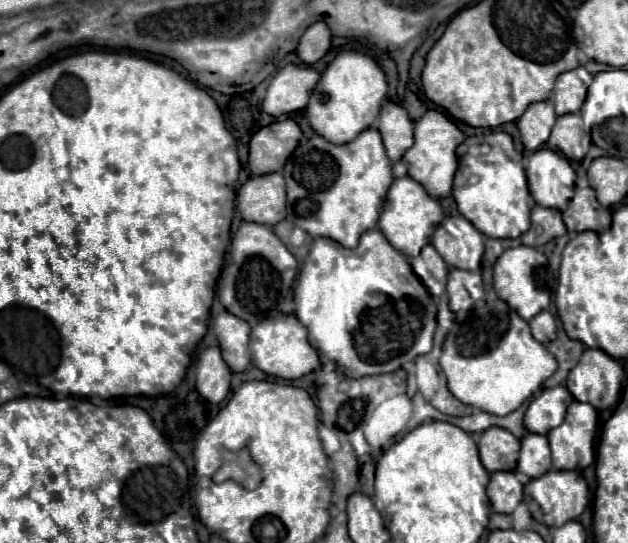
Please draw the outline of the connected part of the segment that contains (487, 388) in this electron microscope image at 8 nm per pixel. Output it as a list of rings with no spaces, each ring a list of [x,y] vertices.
[[[501,304],[499,310],[483,310],[483,316],[477,310],[455,320],[445,338],[439,366],[457,400],[497,416],[507,416],[541,388],[557,370],[557,360],[531,336],[529,324],[515,310]]]

